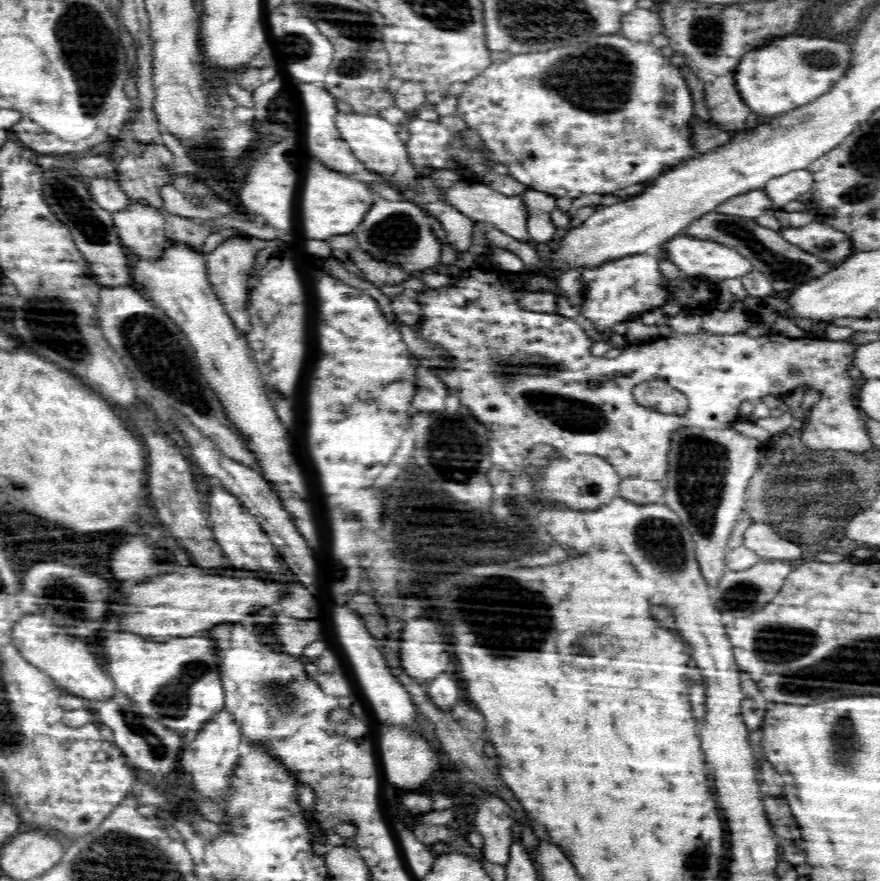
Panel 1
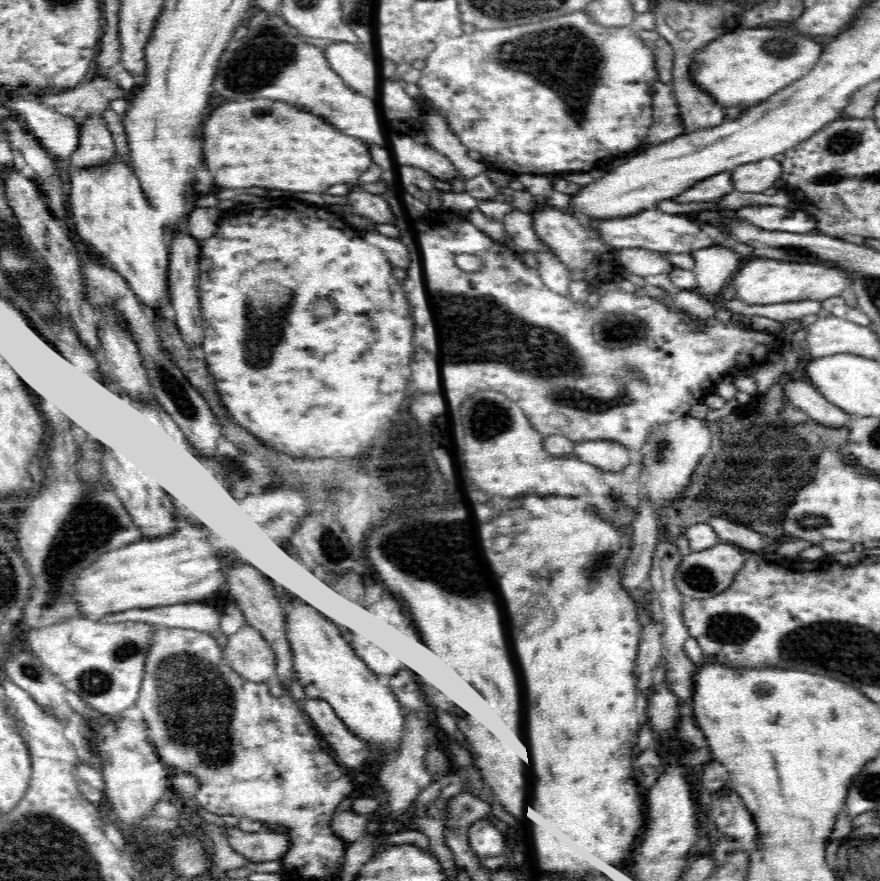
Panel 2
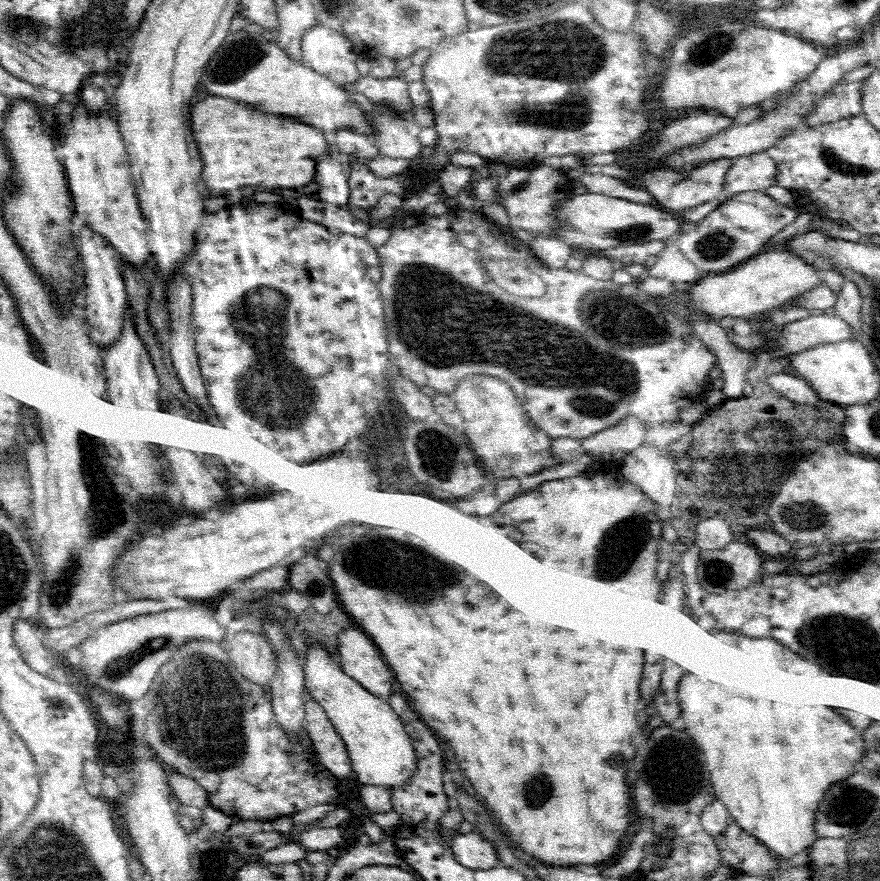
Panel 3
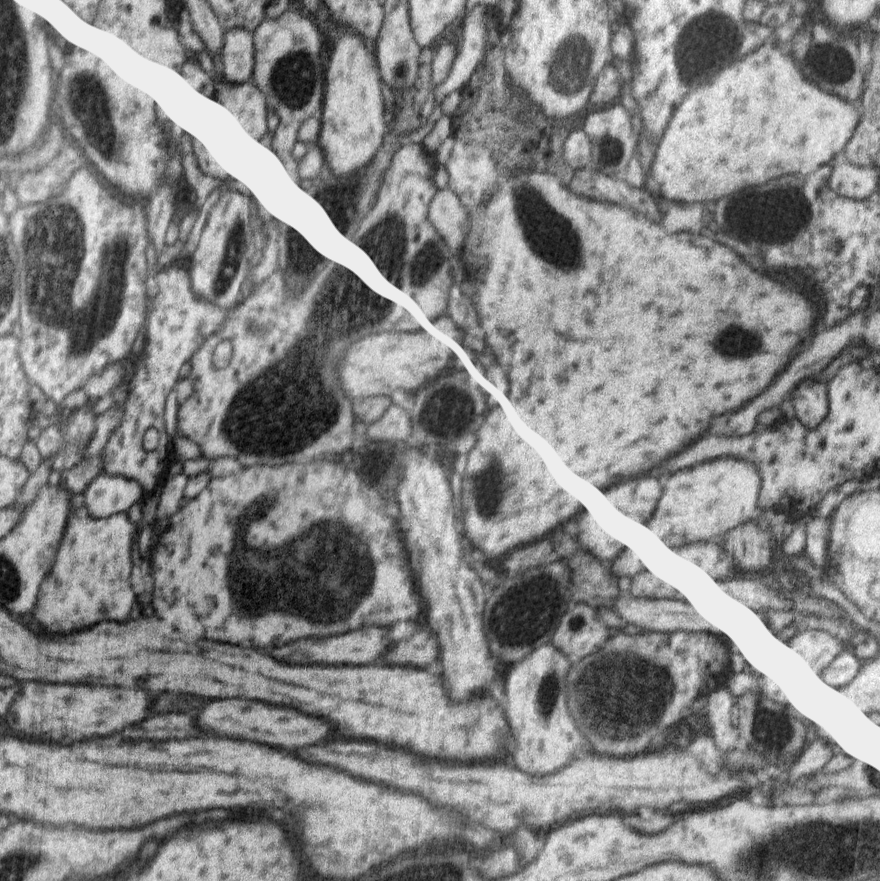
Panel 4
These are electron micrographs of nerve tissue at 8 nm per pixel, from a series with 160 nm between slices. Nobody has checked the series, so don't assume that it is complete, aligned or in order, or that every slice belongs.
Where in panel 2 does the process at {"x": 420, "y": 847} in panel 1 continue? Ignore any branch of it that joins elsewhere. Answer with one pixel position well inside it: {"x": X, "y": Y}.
{"x": 352, "y": 827}

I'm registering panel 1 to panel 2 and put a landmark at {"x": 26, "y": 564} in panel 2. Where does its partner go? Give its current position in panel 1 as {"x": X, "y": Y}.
{"x": 112, "y": 585}

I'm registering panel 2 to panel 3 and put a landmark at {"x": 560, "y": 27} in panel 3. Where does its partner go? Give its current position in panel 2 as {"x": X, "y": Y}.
{"x": 551, "y": 36}

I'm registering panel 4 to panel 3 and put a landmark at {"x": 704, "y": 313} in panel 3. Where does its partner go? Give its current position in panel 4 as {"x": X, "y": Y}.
{"x": 362, "y": 114}

